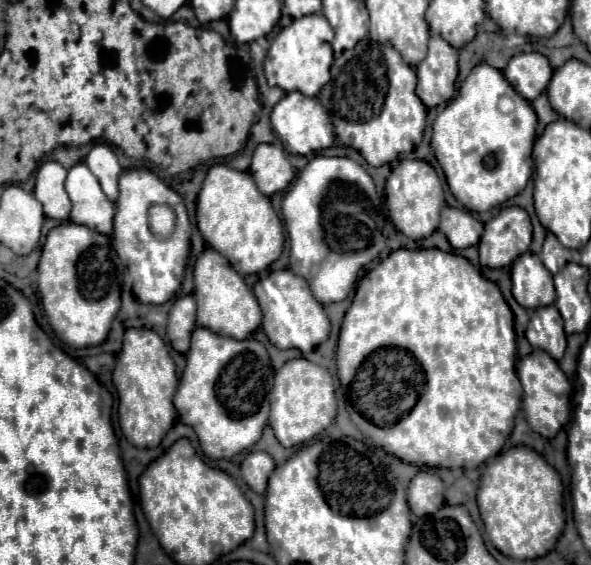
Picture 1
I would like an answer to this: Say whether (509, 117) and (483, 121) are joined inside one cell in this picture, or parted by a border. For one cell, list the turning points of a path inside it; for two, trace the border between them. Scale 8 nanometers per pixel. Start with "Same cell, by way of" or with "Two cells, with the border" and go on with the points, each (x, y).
Same cell, by way of (496, 120)

